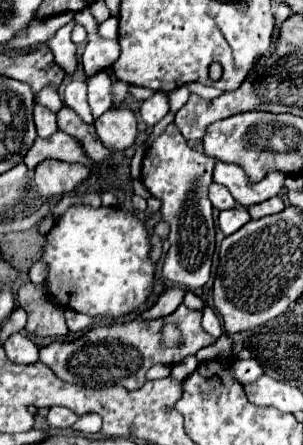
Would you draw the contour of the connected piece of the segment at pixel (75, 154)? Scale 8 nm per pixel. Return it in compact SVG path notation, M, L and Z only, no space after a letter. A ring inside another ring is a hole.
M56 132L50 138L36 138L28 154L24 156L24 164L32 172L42 160L62 160L62 162L84 162L92 166L92 160L84 154L82 146L66 132Z

